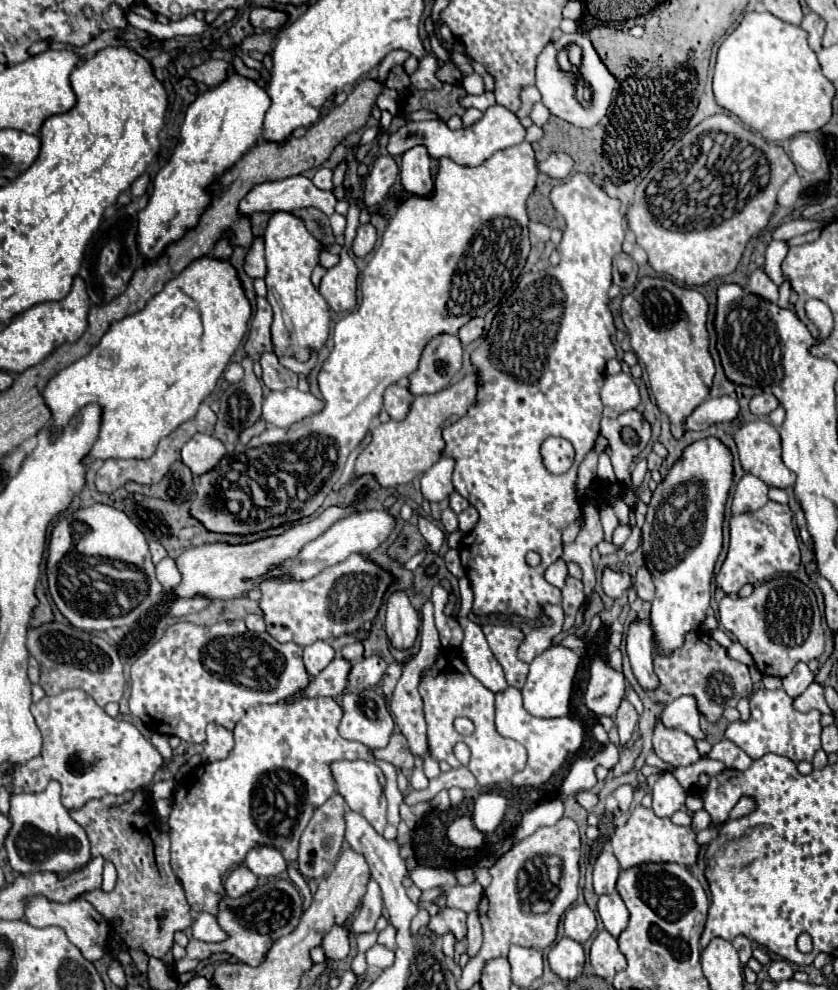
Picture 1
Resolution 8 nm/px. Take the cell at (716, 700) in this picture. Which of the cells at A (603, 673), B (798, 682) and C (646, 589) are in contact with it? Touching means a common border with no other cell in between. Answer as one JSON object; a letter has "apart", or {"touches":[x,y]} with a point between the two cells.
{"A":"apart","B":"apart","C":"apart"}

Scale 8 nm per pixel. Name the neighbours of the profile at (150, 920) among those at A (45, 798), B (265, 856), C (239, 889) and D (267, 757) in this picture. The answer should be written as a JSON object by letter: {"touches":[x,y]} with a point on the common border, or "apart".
{"A":{"touches":[85,833]},"B":"apart","C":"apart","D":{"touches":[170,859]}}

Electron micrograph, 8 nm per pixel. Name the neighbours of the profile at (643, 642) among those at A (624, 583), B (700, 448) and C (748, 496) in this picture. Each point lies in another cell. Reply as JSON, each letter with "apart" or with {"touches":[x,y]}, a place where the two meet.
{"A":"apart","B":{"touches":[651,636]},"C":"apart"}

